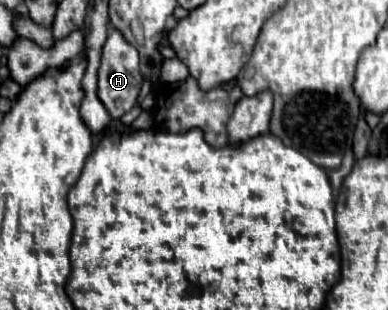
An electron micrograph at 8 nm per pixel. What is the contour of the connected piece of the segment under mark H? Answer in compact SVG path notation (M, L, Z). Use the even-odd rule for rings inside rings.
M114 29L108 35L106 43L104 43L102 65L98 69L98 97L104 103L104 107L108 109L112 119L120 119L136 103L136 97L140 93L140 87L142 87L142 77L140 77L140 71L138 71L138 63L140 63L138 51L130 43L124 41L120 31Z

